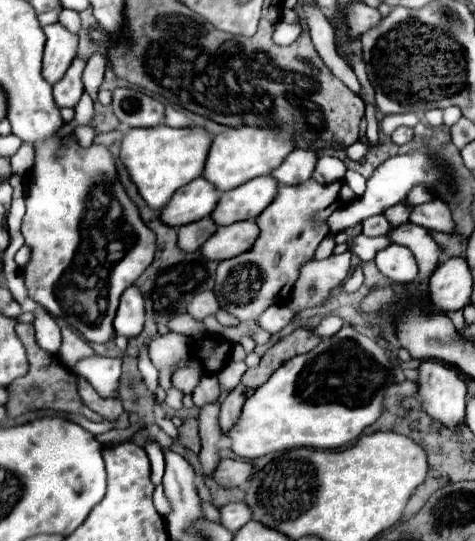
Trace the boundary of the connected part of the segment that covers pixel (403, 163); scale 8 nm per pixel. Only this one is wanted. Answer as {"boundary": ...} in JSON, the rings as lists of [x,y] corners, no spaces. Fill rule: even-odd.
{"boundary":[[[418,150],[418,152],[414,152],[414,154],[404,154],[404,156],[388,158],[388,160],[386,160],[384,164],[380,164],[380,166],[372,172],[372,176],[368,178],[364,196],[352,200],[352,202],[348,202],[348,204],[344,204],[344,206],[338,208],[338,210],[334,210],[334,212],[328,216],[326,224],[330,226],[330,230],[332,230],[334,234],[338,234],[338,232],[342,232],[342,230],[346,230],[346,228],[350,228],[350,226],[354,226],[354,224],[360,224],[362,220],[366,220],[366,218],[370,218],[370,216],[374,216],[374,214],[382,214],[386,208],[390,208],[390,206],[394,206],[394,204],[398,204],[398,202],[404,202],[406,196],[408,196],[408,192],[410,192],[410,188],[412,188],[414,184],[420,184],[420,182],[430,184],[430,186],[436,190],[436,194],[446,194],[446,186],[440,182],[440,178],[442,178],[442,174],[438,172],[436,164],[430,160],[430,156],[426,154],[426,150]]]}

